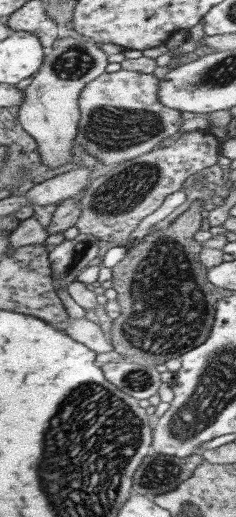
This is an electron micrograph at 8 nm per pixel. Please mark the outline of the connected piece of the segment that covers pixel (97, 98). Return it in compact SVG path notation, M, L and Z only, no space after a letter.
M124 69L110 73L102 72L98 77L84 84L82 90L78 92L78 107L79 121L74 143L80 145L104 165L118 164L149 152L156 147L156 144L160 144L160 141L176 134L184 122L182 112L168 109L158 101L158 79L154 75Z

